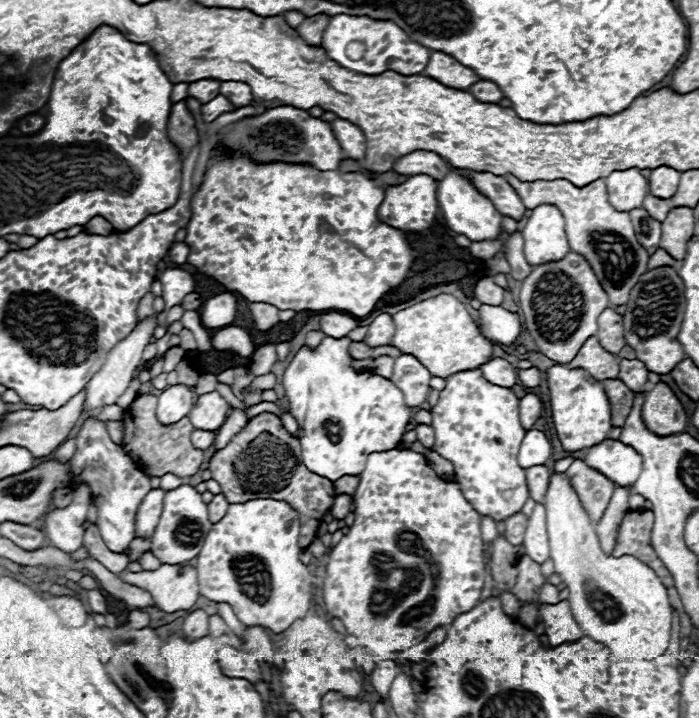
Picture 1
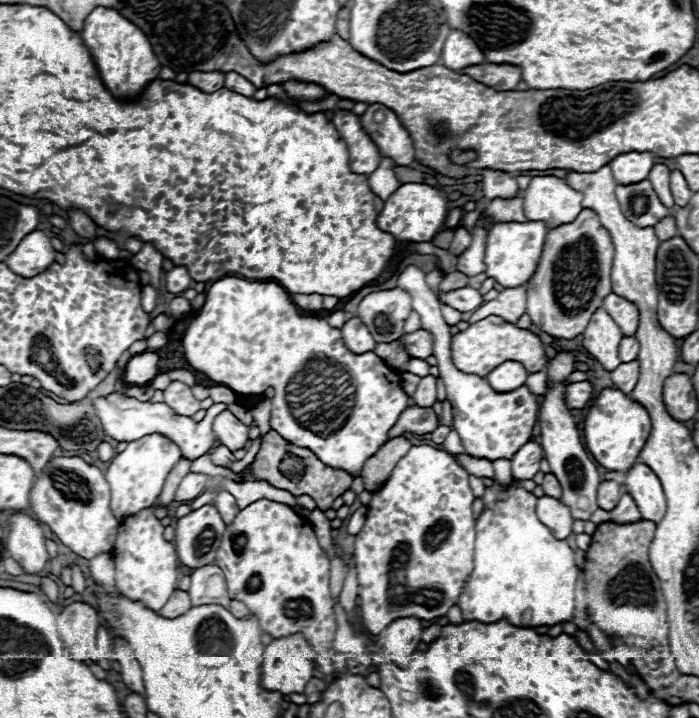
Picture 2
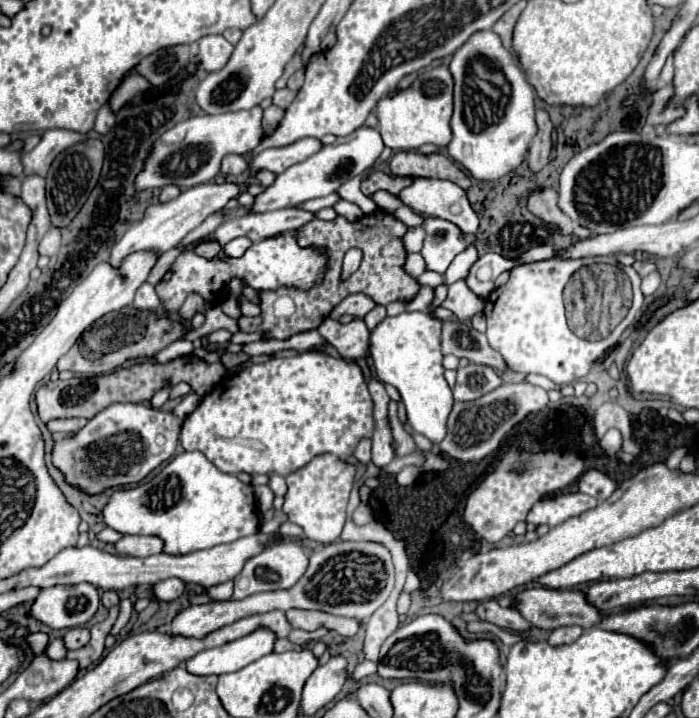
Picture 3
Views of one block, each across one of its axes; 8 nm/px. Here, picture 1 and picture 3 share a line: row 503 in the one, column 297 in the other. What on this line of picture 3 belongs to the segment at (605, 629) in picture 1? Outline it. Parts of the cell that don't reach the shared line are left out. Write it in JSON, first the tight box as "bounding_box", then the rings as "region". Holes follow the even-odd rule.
{"bounding_box":[234,542,308,600],"region":[[[282,542],[282,544],[274,544],[270,548],[264,548],[260,554],[252,556],[244,564],[242,572],[234,578],[234,598],[240,600],[240,598],[246,598],[250,594],[264,592],[264,590],[290,588],[300,580],[300,576],[304,574],[306,568],[308,568],[308,554],[296,542]]]}

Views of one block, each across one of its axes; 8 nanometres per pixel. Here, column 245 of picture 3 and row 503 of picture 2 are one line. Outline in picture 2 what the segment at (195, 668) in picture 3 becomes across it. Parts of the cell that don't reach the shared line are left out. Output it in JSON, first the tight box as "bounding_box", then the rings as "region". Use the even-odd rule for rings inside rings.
{"bounding_box":[622,464,666,524],"region":[[[636,464],[630,472],[626,472],[622,486],[634,498],[644,520],[658,524],[664,518],[666,496],[664,496],[662,484],[658,482],[658,476],[646,464]]]}

